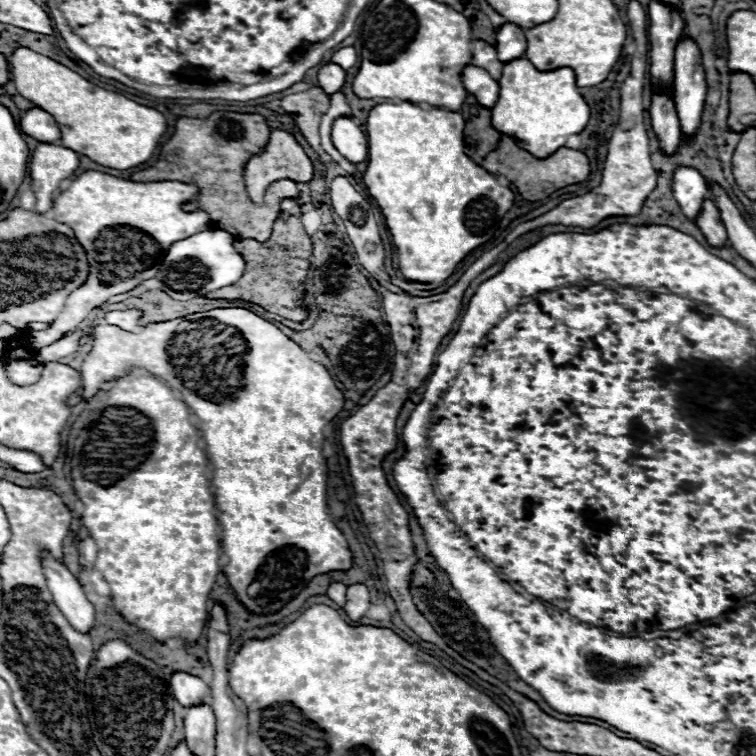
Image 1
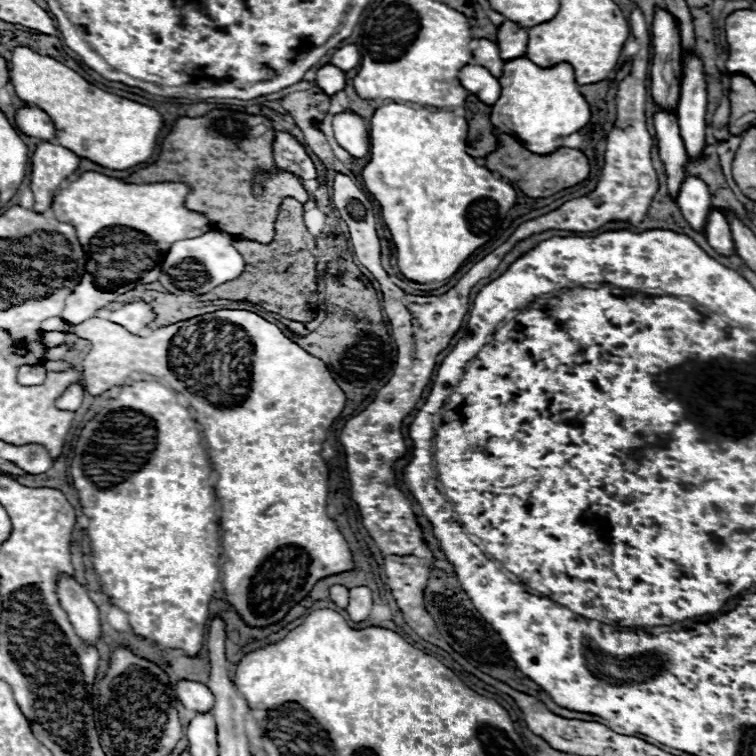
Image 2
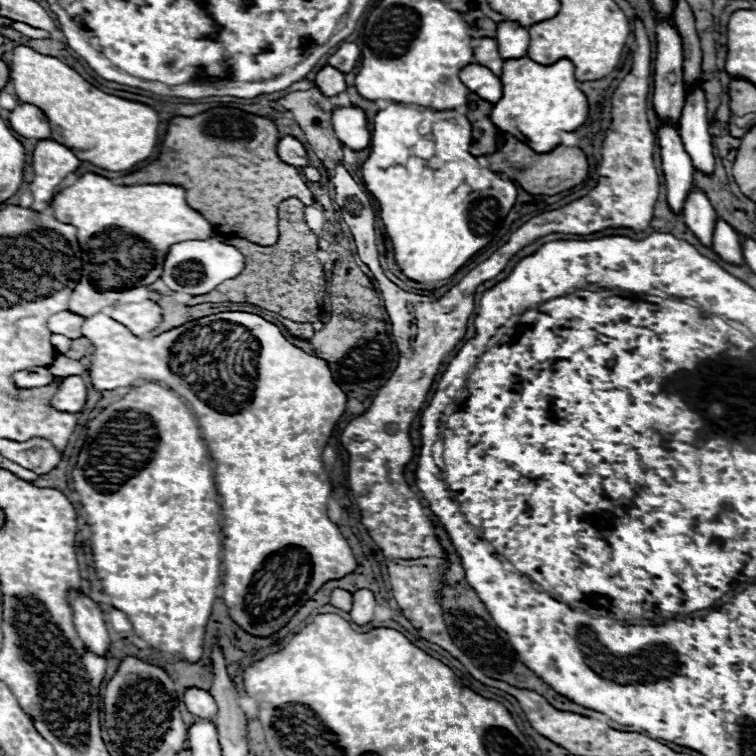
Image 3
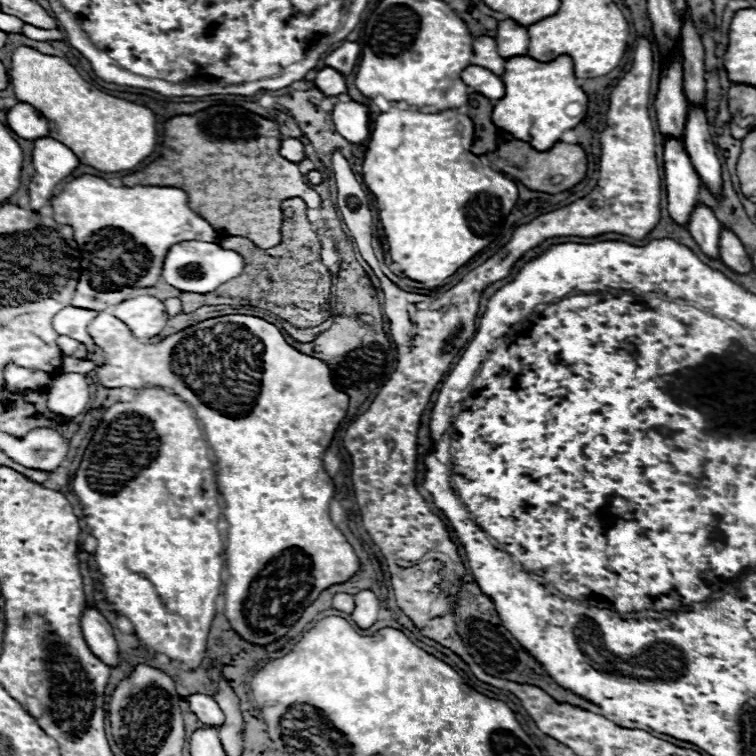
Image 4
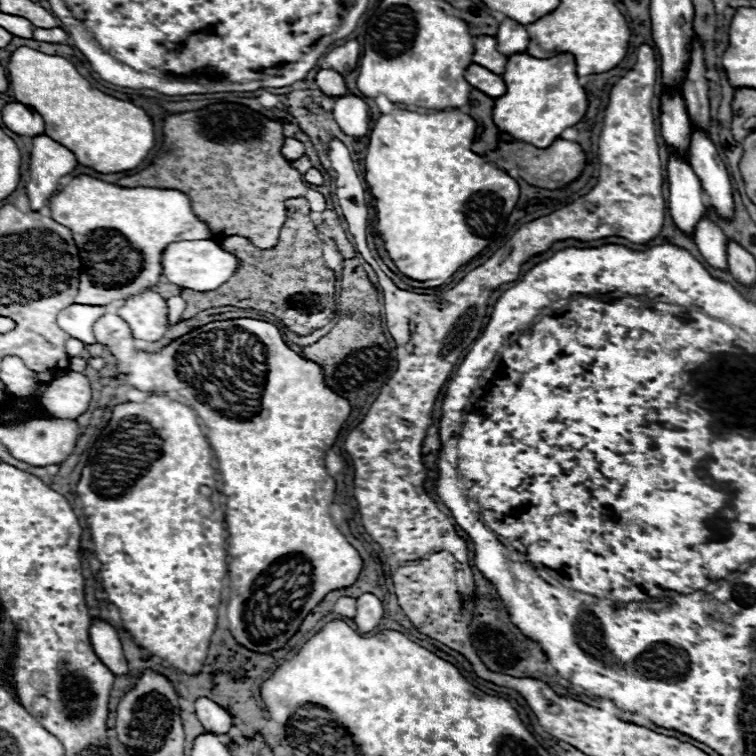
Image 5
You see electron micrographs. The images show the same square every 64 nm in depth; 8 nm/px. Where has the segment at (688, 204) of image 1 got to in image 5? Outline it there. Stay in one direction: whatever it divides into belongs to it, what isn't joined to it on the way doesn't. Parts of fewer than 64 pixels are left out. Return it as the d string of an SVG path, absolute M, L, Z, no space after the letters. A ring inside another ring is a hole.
M702 218L696 226L694 242L700 248L700 254L706 258L706 262L716 270L728 270L728 254L726 254L726 236L720 232L720 228L710 222L708 218Z

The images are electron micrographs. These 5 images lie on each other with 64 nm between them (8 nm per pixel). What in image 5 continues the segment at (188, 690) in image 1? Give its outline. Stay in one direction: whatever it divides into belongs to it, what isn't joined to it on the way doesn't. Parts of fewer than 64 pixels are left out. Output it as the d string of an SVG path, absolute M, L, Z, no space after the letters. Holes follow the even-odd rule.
M198 698L196 700L196 716L200 718L204 730L210 734L216 734L216 736L228 734L234 728L232 718L224 712L224 708L220 708L210 698Z

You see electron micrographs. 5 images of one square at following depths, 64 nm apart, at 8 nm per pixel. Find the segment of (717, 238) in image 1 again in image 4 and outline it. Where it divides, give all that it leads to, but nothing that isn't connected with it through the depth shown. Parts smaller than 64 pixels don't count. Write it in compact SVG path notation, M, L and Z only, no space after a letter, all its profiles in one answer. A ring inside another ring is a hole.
M722 228L722 238L720 238L720 254L722 254L722 262L738 272L738 274L748 274L754 270L752 260L746 252L746 248L742 246L742 242L726 228Z

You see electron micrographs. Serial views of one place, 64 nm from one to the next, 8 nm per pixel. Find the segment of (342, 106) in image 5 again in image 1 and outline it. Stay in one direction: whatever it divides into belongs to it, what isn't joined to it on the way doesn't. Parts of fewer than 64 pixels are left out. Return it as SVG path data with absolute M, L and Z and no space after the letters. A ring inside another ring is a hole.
M340 116L332 126L332 142L342 156L350 162L362 162L368 156L368 140L364 130L354 122L354 118Z

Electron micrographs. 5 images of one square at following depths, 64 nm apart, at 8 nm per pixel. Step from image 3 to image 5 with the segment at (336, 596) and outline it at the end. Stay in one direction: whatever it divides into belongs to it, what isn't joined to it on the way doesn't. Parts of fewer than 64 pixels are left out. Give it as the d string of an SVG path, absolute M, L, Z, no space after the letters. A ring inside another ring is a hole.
M340 598L334 604L334 612L346 616L346 618L354 618L356 616L356 600L354 598Z

